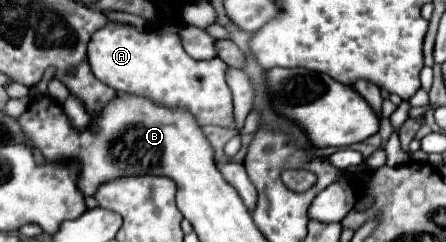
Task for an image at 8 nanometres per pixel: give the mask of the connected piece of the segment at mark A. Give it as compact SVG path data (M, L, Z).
M107 24L105 28L97 30L91 36L89 50L87 50L89 64L93 68L93 74L103 80L107 86L121 94L135 94L135 96L145 96L147 100L165 106L165 108L181 108L187 110L195 116L199 126L205 124L217 124L217 126L227 126L235 128L233 122L233 100L231 100L231 90L225 82L225 70L227 64L223 60L211 58L211 60L193 60L187 56L183 50L181 42L173 34L163 34L163 32L139 32L131 24Z

